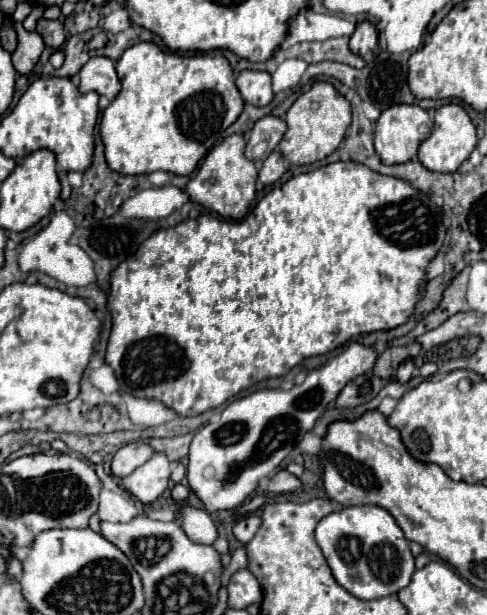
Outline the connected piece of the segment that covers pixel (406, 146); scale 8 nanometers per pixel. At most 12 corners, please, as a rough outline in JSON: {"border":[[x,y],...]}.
{"border":[[394,104],[374,132],[384,164],[408,162],[434,122],[416,104]]}

